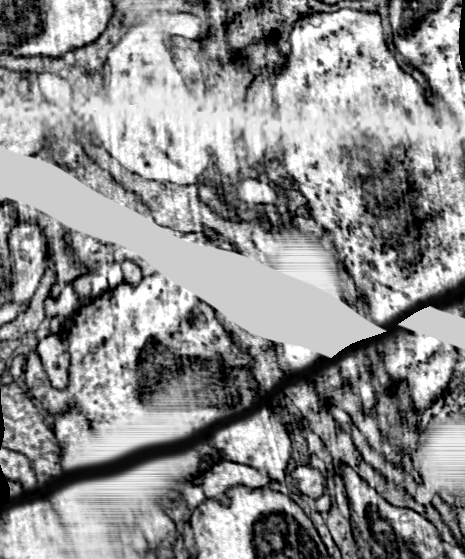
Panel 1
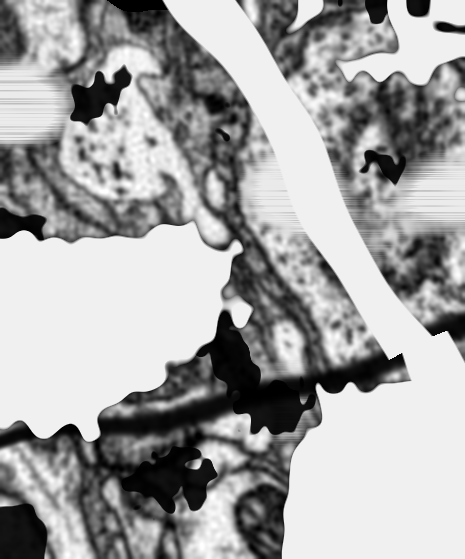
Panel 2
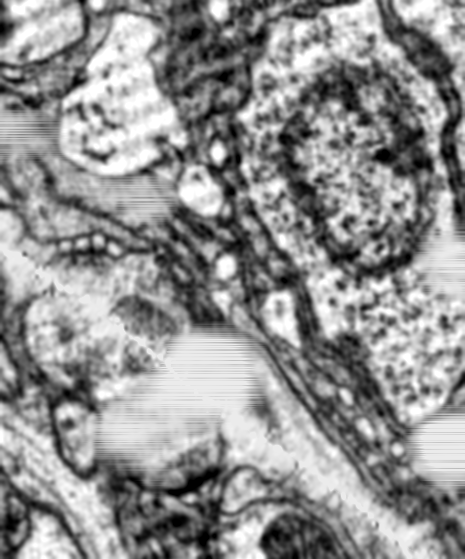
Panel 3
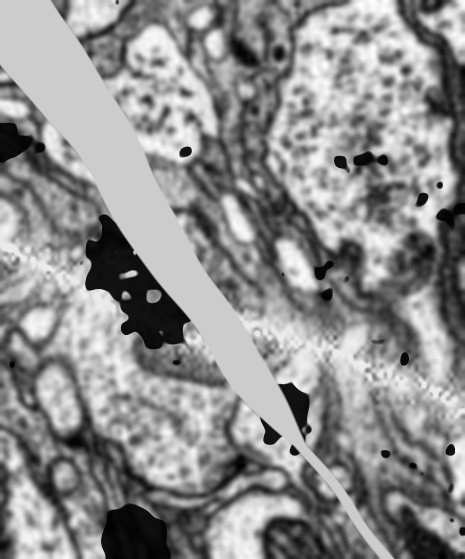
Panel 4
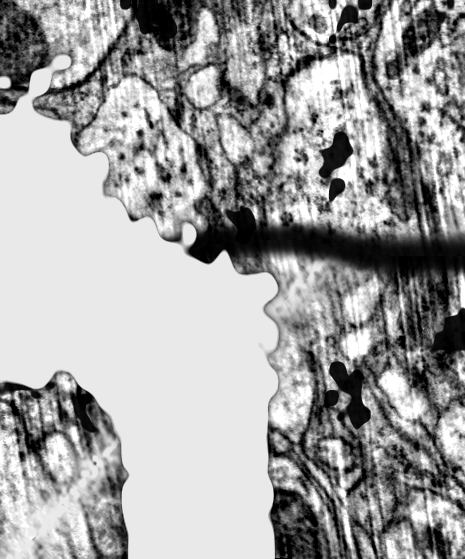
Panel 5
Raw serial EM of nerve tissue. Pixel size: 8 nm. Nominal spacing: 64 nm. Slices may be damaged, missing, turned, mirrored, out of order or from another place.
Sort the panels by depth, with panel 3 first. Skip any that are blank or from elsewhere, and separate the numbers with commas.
3, 2, 1, 4, 5

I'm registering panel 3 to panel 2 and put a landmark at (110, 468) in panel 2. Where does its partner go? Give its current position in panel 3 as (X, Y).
(147, 485)

